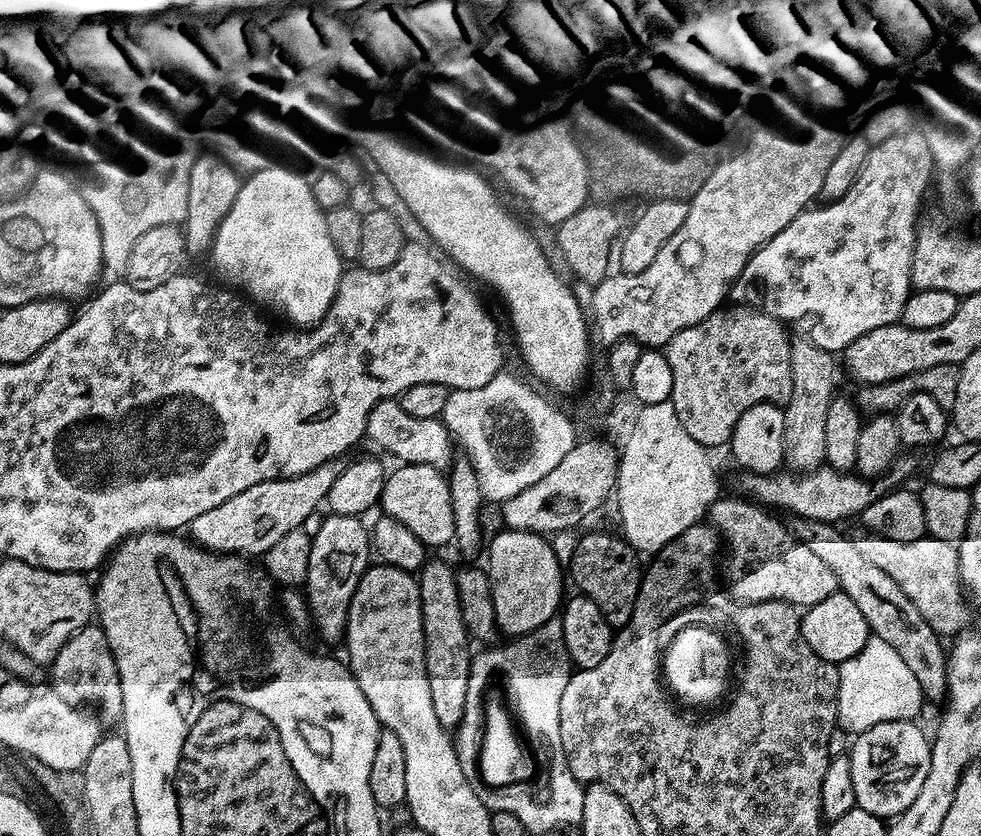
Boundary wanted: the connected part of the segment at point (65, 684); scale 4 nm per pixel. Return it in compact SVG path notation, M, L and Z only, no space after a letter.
M98 626L79 628L58 650L50 665L51 691L77 706L91 706L105 721L119 721L124 715L122 710L122 682L114 654L108 645L106 634Z

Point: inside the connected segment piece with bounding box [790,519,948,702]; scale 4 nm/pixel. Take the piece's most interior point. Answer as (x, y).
(891, 617)

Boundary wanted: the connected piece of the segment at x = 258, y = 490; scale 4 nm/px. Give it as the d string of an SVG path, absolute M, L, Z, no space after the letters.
M343 459L331 460L306 474L258 482L250 486L250 490L242 490L242 494L226 498L222 506L214 506L214 510L198 514L198 518L188 523L187 531L195 543L209 552L243 554L248 558L263 557L274 546L274 542L278 542L278 538L290 534L290 530L303 528L306 518L317 515L316 507L319 504L321 507L327 501L330 486L334 486L344 466Z

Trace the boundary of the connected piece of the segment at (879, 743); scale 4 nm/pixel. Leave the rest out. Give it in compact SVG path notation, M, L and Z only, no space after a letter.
M912 720L882 722L859 733L850 751L856 807L881 818L895 818L914 802L930 770L929 737Z

